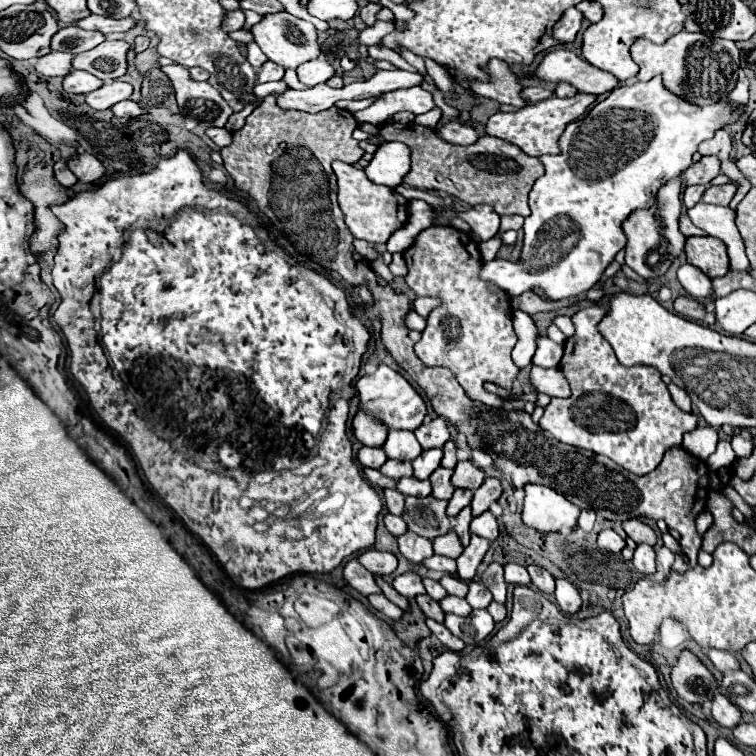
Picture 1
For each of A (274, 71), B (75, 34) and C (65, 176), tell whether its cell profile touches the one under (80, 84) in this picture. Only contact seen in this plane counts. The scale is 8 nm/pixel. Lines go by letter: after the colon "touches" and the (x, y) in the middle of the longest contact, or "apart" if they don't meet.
A: apart
B: apart
C: apart

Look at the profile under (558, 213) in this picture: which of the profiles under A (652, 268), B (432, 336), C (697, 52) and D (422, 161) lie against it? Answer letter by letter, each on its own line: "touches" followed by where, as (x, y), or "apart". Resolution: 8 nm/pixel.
A: touches (643, 208)
B: touches (492, 282)
C: touches (677, 94)
D: touches (533, 184)

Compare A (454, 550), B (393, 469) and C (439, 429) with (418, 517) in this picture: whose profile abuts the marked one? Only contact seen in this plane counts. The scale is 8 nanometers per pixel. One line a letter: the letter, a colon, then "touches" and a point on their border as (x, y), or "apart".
A: touches (441, 535)
B: apart
C: apart

